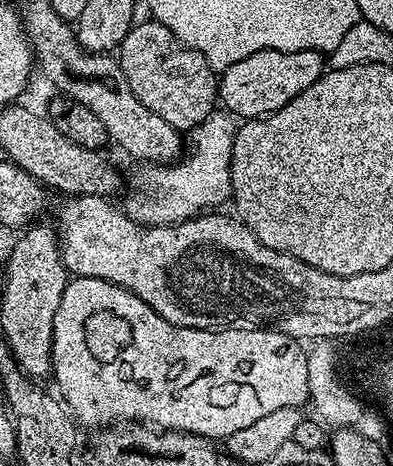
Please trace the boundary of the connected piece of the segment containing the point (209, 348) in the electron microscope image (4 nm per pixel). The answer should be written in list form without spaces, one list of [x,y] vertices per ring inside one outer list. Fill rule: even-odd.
[[[73,277],[68,282],[63,291],[63,299],[59,299],[59,311],[55,311],[55,327],[53,328],[53,371],[52,376],[57,377],[56,392],[63,398],[64,404],[75,414],[76,420],[82,426],[85,425],[101,425],[97,427],[113,427],[122,421],[125,423],[132,422],[134,419],[145,419],[141,417],[153,417],[152,424],[160,427],[165,431],[176,431],[179,433],[194,433],[200,437],[207,437],[210,439],[228,439],[231,435],[235,435],[235,431],[241,430],[243,427],[248,427],[250,423],[255,423],[259,419],[263,419],[263,415],[271,415],[271,411],[279,411],[279,407],[291,407],[296,409],[304,406],[310,400],[308,391],[308,373],[307,373],[307,359],[305,358],[305,350],[300,340],[288,337],[282,333],[277,332],[276,329],[192,329],[191,327],[179,327],[164,321],[154,309],[147,303],[143,303],[143,299],[139,299],[134,293],[129,290],[121,288],[119,285],[113,285],[109,281],[103,279],[95,279],[94,277]]]

